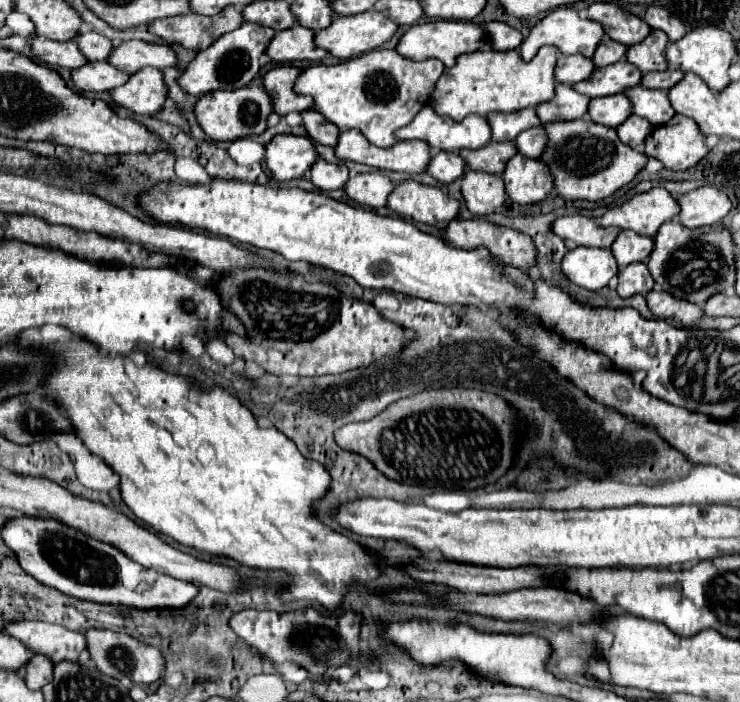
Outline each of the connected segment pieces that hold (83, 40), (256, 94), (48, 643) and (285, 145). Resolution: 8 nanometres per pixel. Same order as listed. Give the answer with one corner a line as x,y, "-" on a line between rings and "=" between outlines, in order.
82,31
76,37
76,43
78,43
80,51
84,51
88,61
106,61
114,47
108,37
100,35
96,31
=
242,87
236,91
216,91
212,95
204,95
196,107
194,113
206,131
206,135
214,141
234,141
242,137
254,137
268,129
268,115
274,113
272,97
264,91
264,87
=
14,621
6,625
6,633
28,643
36,653
48,655
54,663
78,661
78,655
88,647
84,633
44,621
=
276,135
266,145
264,167
272,179
286,183
304,177
316,163
318,153
308,137
298,135

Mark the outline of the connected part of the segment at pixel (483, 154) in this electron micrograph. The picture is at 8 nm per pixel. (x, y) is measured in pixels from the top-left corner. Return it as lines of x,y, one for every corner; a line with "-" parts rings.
490,143
488,147
482,147
480,151
464,149
460,151
460,157
468,163
474,171
484,171
492,175
500,175
506,169
506,163
518,153
514,143

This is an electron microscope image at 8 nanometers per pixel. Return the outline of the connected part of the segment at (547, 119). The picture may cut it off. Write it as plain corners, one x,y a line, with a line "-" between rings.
558,85
556,99
552,99
552,103
542,103
540,107
536,107
536,113
542,123
574,121
574,119
586,117
588,103
590,103
590,97
574,91
568,85

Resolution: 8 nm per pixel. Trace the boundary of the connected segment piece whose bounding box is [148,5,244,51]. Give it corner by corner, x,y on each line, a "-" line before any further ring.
232,5
226,7
220,15
204,17
196,13
158,19
156,23
148,25
148,31
162,37
170,45
182,45
192,51
202,51
210,47
220,35
238,29
244,23
242,9

